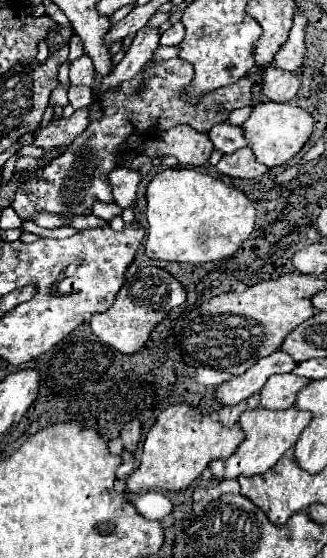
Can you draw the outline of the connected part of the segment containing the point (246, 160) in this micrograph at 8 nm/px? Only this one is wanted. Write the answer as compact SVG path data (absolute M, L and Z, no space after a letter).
M249 147L239 149L231 155L223 155L221 161L217 163L217 169L219 169L219 173L229 175L229 177L237 177L237 179L253 179L253 177L267 173L267 167L261 165L253 157L253 151Z

